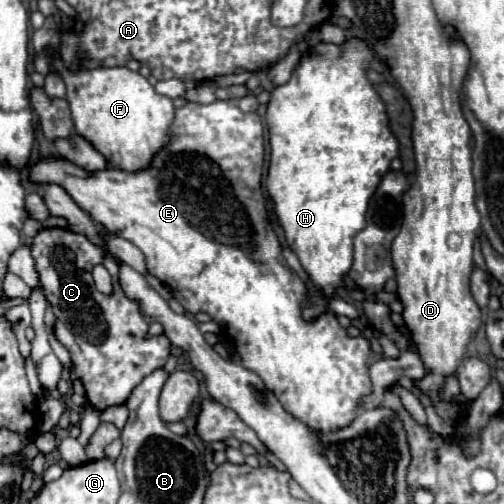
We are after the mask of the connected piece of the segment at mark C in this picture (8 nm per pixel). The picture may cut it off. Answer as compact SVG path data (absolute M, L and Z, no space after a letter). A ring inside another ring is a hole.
M51 227L51 229L41 229L35 237L33 237L33 249L31 255L35 257L37 263L37 271L41 277L41 287L43 293L47 297L47 301L53 305L55 315L57 315L57 323L53 327L55 337L67 347L67 351L71 353L71 359L75 363L75 371L85 387L87 399L93 407L97 407L99 411L113 407L113 405L123 405L127 401L127 397L131 395L131 391L141 383L143 377L147 377L149 373L153 373L155 369L161 369L171 353L171 343L165 335L157 335L153 339L145 339L145 333L149 331L149 323L143 317L139 303L129 299L121 285L119 285L119 267L121 263L117 261L115 255L111 255L109 251L105 251L101 245L95 245L93 241L89 241L85 235L81 233L73 233L71 229L59 229L59 227ZM95 265L103 265L111 277L113 277L113 295L103 295L95 289L95 281L93 281L93 267Z

